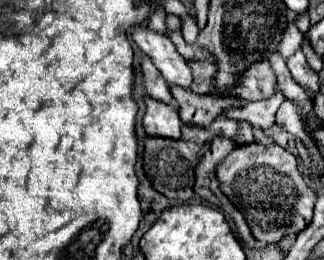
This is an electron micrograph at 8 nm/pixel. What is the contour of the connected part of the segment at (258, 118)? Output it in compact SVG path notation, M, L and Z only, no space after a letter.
M277 89L275 95L269 97L267 101L257 101L257 103L253 101L253 103L247 103L243 109L227 109L225 115L229 119L249 121L253 127L269 129L275 125L275 111L283 101L285 101L285 95L281 89Z

